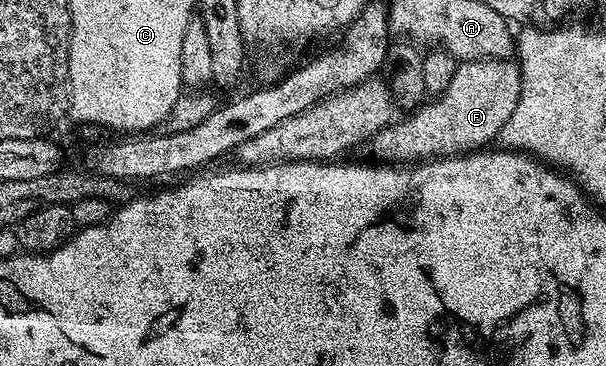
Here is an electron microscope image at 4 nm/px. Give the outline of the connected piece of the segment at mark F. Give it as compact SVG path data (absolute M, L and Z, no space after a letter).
M513 59L463 60L446 91L407 115L403 124L392 122L369 140L371 157L378 162L421 162L485 149L501 137L504 122L520 102L521 89L522 70Z

